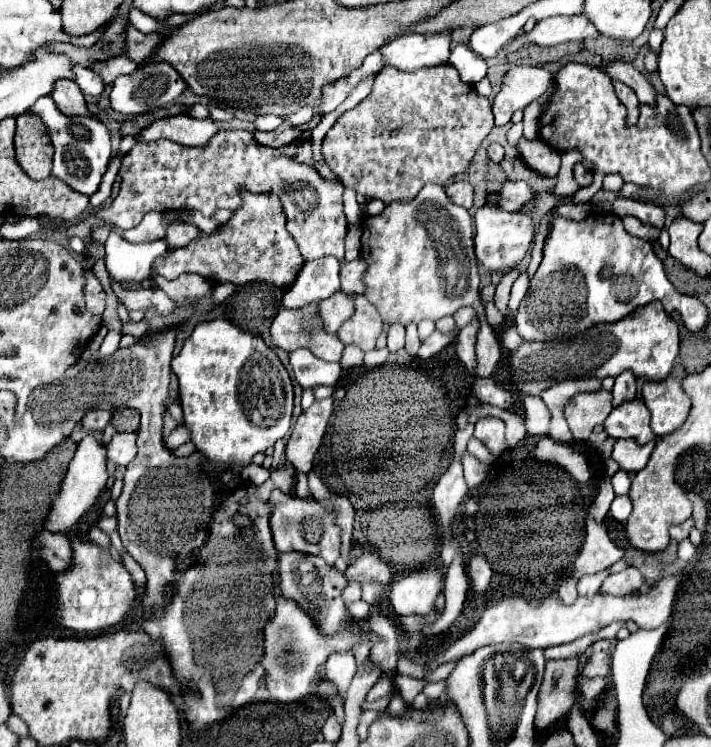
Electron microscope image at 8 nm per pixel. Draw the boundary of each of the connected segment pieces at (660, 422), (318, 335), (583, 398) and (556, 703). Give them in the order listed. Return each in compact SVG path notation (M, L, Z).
M676 376L644 382L642 400L652 414L650 428L656 438L664 438L678 430L690 412L690 398L684 394L680 378Z
M316 304L302 310L280 308L272 322L270 336L272 342L286 352L302 346L326 362L338 362L344 350L336 334L326 334L322 330L322 322L316 318Z
M606 390L576 394L564 406L564 416L574 440L586 441L596 424L604 424L612 412L612 394Z
M578 658L546 662L544 684L538 694L538 712L534 720L536 730L546 730L550 724L564 718L574 706L578 662Z

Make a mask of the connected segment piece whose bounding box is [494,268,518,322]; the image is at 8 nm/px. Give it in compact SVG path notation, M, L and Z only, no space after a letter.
M512 268L510 272L506 272L500 280L500 284L496 286L496 296L494 296L494 304L496 308L500 310L500 314L508 320L508 322L514 322L514 314L508 312L508 298L510 298L510 288L514 284L514 280L518 278L518 270Z

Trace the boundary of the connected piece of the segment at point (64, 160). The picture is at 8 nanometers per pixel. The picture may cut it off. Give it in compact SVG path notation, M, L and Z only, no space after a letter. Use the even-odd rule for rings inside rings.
M42 96L36 100L34 108L30 108L40 120L46 124L46 130L52 138L54 146L54 165L52 176L66 182L80 194L92 196L98 190L98 184L110 162L110 136L102 122L92 116L64 116L50 96Z

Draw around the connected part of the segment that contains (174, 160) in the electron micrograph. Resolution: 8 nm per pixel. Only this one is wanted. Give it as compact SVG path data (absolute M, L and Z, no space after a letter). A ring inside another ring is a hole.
M220 130L206 146L182 146L170 140L138 142L122 160L120 168L122 186L114 202L86 216L80 224L64 230L68 238L84 238L92 226L106 220L120 230L136 228L142 216L150 210L166 212L180 208L200 210L212 216L218 208L234 210L240 206L238 188L246 186L250 192L272 192L280 198L286 212L286 228L300 246L304 260L316 260L324 254L344 258L346 216L342 212L344 186L334 180L322 178L314 168L296 164L288 156L278 154L274 148L258 144L246 130Z

